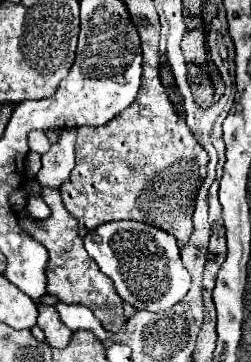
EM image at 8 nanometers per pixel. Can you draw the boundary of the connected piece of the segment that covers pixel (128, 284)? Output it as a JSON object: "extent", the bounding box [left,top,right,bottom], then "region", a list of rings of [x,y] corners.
{"extent":[84,221,190,311],"region":[[[112,221],[98,225],[84,237],[84,249],[106,273],[124,303],[144,311],[166,311],[174,307],[190,289],[190,273],[180,259],[174,235],[138,221]]]}

